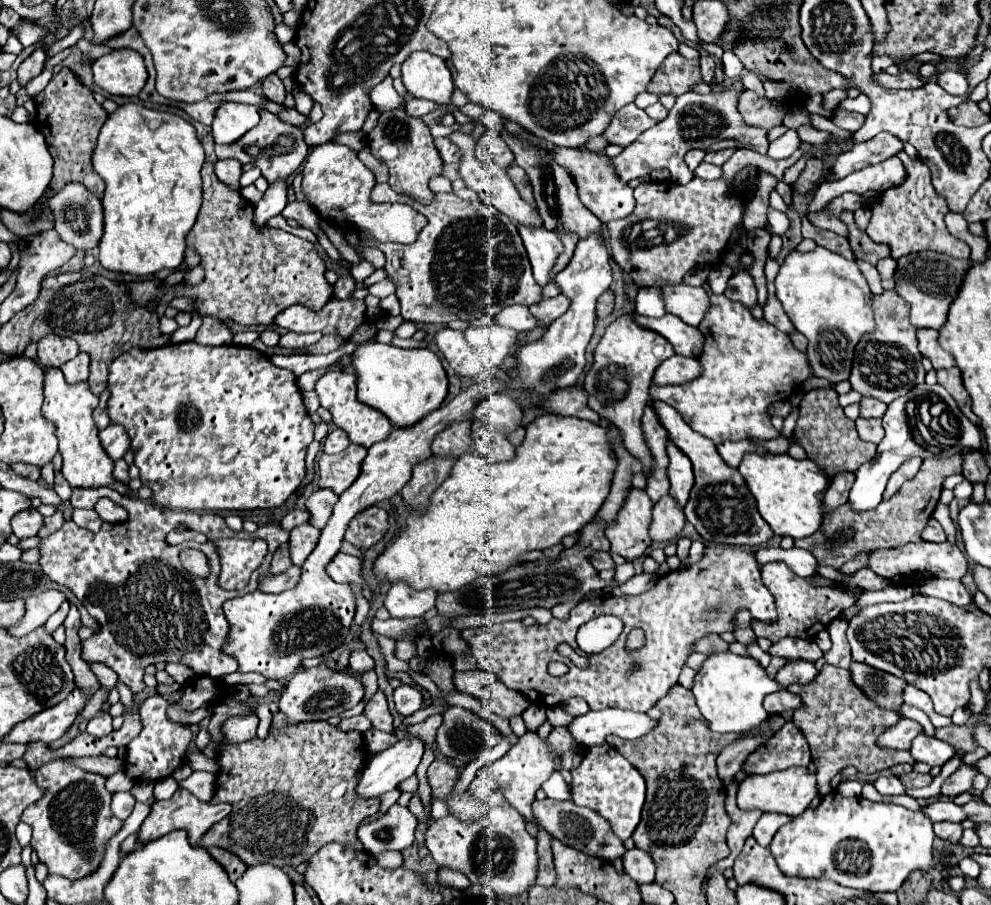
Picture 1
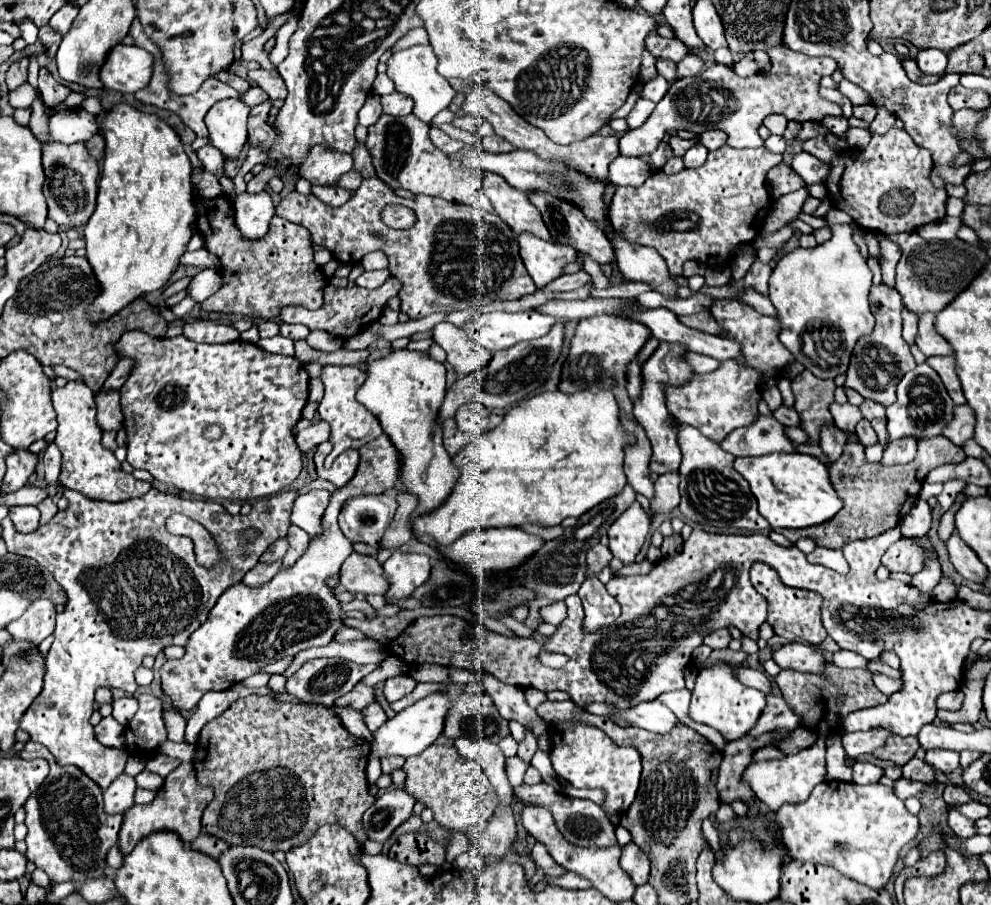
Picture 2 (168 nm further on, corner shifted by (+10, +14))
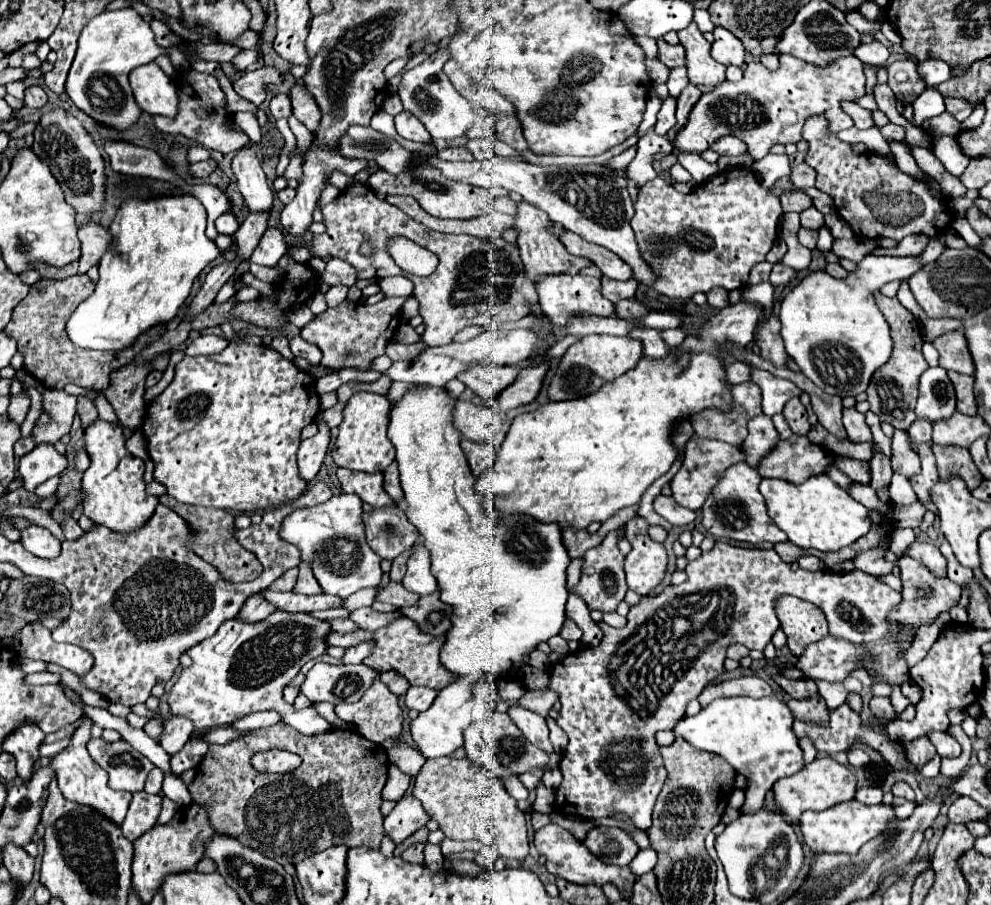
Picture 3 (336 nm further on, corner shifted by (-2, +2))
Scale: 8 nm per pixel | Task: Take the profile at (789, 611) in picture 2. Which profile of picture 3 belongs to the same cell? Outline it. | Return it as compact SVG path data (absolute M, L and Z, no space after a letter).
M784 596L776 604L780 626L788 638L790 652L798 658L808 644L828 636L828 622L824 612L800 598Z

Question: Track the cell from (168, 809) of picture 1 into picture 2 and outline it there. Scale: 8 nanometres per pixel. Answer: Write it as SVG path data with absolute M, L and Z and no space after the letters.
M182 762L176 770L172 770L164 778L164 786L156 792L156 798L150 804L134 804L128 814L124 814L124 822L120 828L120 850L122 854L128 854L140 838L146 834L158 832L158 830L176 830L182 842L190 844L200 834L200 818L208 802L214 798L214 790L208 786L200 786L196 782L194 766L192 762Z

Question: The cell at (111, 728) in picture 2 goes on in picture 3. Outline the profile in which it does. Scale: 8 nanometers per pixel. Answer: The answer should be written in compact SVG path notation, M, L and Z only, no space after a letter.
M90 738L88 752L108 772L108 784L114 790L142 792L146 778L154 768L148 758L144 758L124 740L108 744L102 738Z

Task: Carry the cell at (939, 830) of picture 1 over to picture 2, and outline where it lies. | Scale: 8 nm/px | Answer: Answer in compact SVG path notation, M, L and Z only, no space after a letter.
M948 810L946 812L946 824L960 838L974 836L974 822L968 820L966 816L962 816L958 810Z

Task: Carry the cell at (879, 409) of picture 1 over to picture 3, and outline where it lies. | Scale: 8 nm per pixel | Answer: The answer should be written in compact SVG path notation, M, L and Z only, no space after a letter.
M896 430L892 436L892 470L906 476L908 480L920 474L920 458L908 446L908 432Z

